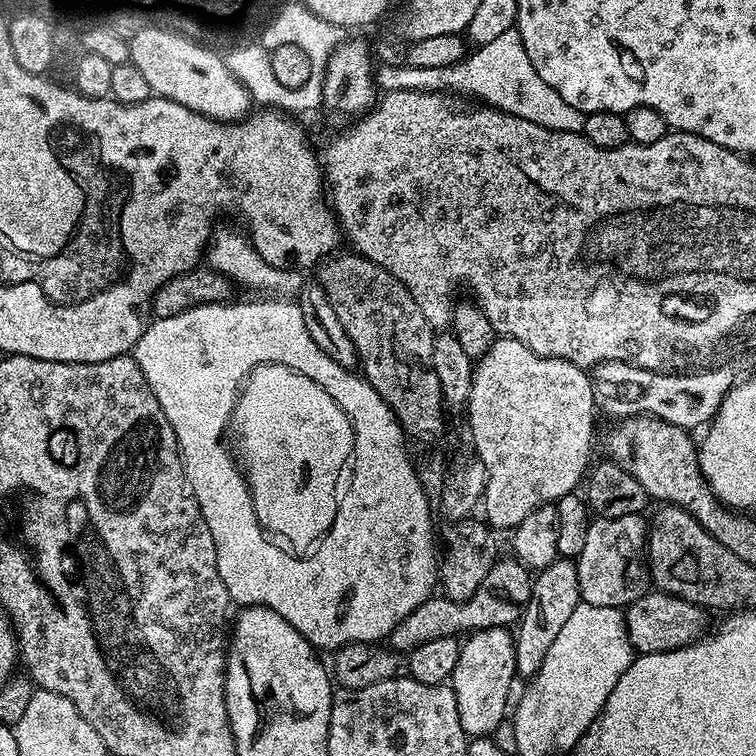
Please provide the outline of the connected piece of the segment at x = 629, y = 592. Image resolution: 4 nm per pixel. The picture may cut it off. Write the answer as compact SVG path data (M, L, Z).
M641 513L622 514L622 518L596 516L586 530L582 554L574 560L581 601L590 606L610 606L624 610L649 591L645 548L646 520Z

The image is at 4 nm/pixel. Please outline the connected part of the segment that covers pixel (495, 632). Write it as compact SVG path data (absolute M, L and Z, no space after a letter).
M507 627L481 628L480 631L471 633L461 643L458 666L454 666L450 683L454 690L454 698L458 702L458 722L462 722L462 730L469 738L491 737L495 728L506 719L506 713L510 708L508 695L512 692L512 679L516 680L517 676L514 636Z

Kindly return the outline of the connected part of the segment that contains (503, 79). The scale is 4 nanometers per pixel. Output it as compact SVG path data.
M511 28L503 33L501 37L494 38L493 42L488 42L475 49L464 58L463 61L455 63L454 66L436 66L429 69L422 67L414 67L412 65L404 66L388 66L379 65L374 72L377 87L384 92L424 92L424 93L452 93L463 96L462 94L470 94L476 98L480 98L481 103L489 107L497 108L501 112L510 113L511 116L523 118L534 125L543 126L546 129L558 130L562 133L583 133L585 113L578 111L574 106L570 106L568 102L556 90L546 85L531 65L530 58L527 57L526 46L522 43L521 32L516 28Z

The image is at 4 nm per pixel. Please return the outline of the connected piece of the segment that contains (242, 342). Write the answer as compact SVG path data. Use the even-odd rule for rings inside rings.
M272 296L269 300L232 303L199 305L177 316L153 319L134 349L134 359L142 374L164 376L164 372L160 372L160 368L164 368L164 360L160 360L160 356L164 356L164 344L176 344L176 340L180 340L180 348L168 348L168 352L176 352L176 356L168 356L168 364L179 372L188 364L186 350L194 352L196 346L204 348L208 344L208 360L210 365L216 364L216 374L206 374L206 368L192 364L182 383L187 388L216 390L215 408L231 410L245 380L258 365L284 364L316 380L352 420L353 431L359 437L359 468L335 531L328 539L326 554L306 565L281 555L276 543L266 535L260 520L252 508L248 508L244 473L229 470L230 465L217 442L218 482L223 490L236 492L232 500L220 493L211 482L212 476L199 473L197 477L189 477L189 482L198 498L200 515L206 518L206 526L210 526L216 543L218 574L222 574L222 582L226 582L228 599L235 603L237 600L240 606L262 604L273 608L317 650L383 641L380 639L389 637L406 614L433 595L432 583L434 586L438 580L438 548L432 545L434 512L428 506L426 494L422 494L422 486L418 486L416 465L410 448L408 452L404 428L394 410L386 406L382 394L378 394L359 371L343 368L320 349L304 321L303 310L294 301Z

